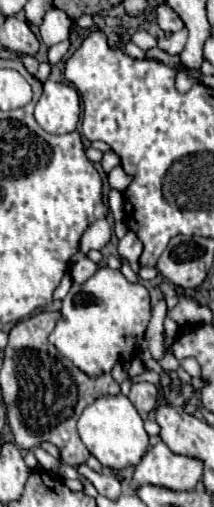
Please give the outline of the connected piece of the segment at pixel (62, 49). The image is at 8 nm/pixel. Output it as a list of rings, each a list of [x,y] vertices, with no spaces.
[[[64,40],[64,42],[60,42],[60,44],[54,44],[54,46],[50,48],[50,52],[48,52],[48,62],[50,62],[52,66],[58,64],[58,62],[66,56],[68,48],[70,48],[70,40]]]

